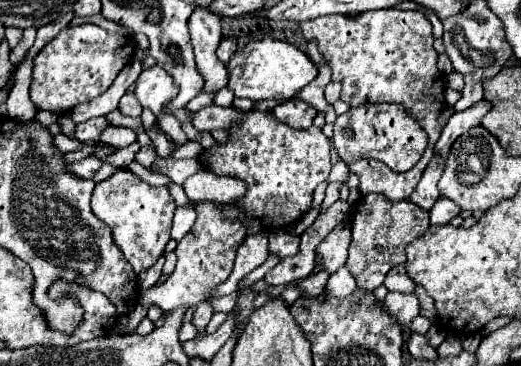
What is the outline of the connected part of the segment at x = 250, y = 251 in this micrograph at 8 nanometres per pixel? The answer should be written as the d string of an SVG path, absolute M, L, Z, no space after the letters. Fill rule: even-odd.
M256 232L250 234L244 244L238 248L238 256L236 256L236 264L232 274L228 276L226 282L218 284L218 290L214 290L214 294L210 294L212 298L230 294L234 290L238 290L238 282L250 274L254 268L258 268L260 264L264 264L268 258L268 236L266 232Z

